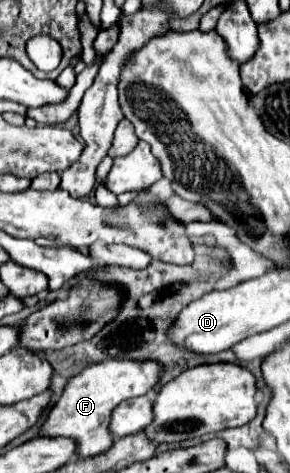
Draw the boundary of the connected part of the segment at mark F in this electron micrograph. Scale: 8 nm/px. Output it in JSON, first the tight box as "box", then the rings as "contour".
{"box":[40,359,162,457],"contour":[[[108,359],[86,367],[82,373],[72,377],[60,397],[60,401],[48,413],[40,435],[48,437],[72,437],[78,443],[78,453],[84,457],[108,451],[116,437],[108,429],[110,415],[114,407],[122,401],[140,397],[158,383],[162,375],[162,365],[158,361],[132,361],[132,359]]]}

